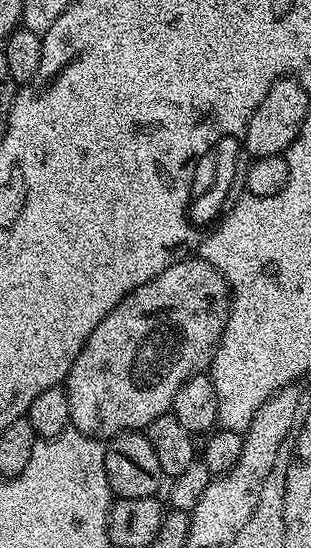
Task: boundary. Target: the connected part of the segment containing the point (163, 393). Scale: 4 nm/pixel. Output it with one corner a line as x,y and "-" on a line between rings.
184,259
173,262
147,285
139,285
139,289
123,297
87,337
63,384
69,402
69,421
76,430
102,441
125,431
141,431
172,408
175,393
191,376
202,374
212,364
213,350
229,316
229,284
204,259

